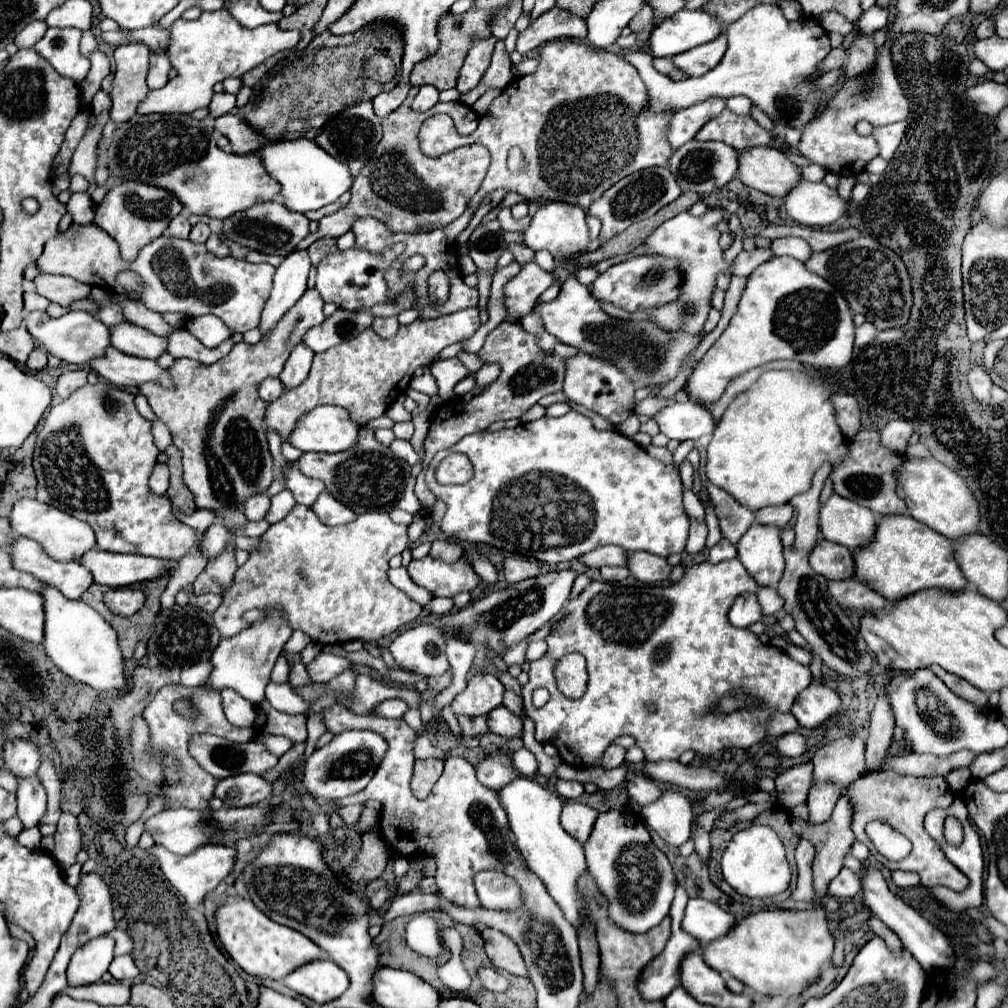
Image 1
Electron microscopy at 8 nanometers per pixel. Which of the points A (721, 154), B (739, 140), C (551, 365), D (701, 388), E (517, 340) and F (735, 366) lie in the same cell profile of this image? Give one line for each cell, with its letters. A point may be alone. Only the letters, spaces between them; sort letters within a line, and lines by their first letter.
A
B
C E
D F

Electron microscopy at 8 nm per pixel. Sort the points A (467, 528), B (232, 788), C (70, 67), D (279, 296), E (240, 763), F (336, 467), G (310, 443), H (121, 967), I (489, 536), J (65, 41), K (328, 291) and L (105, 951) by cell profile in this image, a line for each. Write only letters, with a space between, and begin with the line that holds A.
A I
B
C J
D
E
F
G
H
K
L

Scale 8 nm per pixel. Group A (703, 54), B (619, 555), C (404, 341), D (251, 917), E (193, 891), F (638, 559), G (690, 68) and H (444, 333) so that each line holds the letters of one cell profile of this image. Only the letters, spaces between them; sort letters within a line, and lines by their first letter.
A G
B
C H
D
E
F

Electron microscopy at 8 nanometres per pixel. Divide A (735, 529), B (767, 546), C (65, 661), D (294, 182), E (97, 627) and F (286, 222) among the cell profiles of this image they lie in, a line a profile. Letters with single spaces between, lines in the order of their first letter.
A
B
C E
D
F

